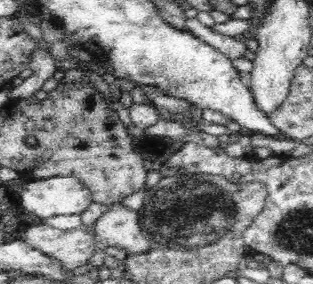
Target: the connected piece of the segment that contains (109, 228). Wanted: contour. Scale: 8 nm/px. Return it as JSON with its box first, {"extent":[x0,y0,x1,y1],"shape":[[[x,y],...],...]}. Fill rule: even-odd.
{"extent":[92,203,150,255],"shape":[[[122,203],[110,205],[106,213],[98,218],[92,231],[97,236],[97,242],[126,250],[128,255],[141,255],[150,248],[138,211],[129,209]]]}

